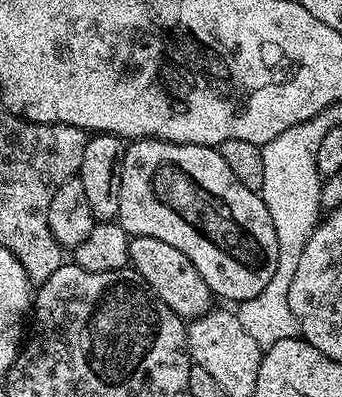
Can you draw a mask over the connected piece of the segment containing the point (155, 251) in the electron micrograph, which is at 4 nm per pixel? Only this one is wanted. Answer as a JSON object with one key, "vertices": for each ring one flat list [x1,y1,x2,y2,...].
{"vertices":[[135,236,130,241,128,260,131,269,181,318,201,318,213,309,214,295,211,288,206,280,202,280,198,268,194,268,194,264,190,264,190,260,186,260,178,248,165,244,163,240,154,240,154,236]]}

